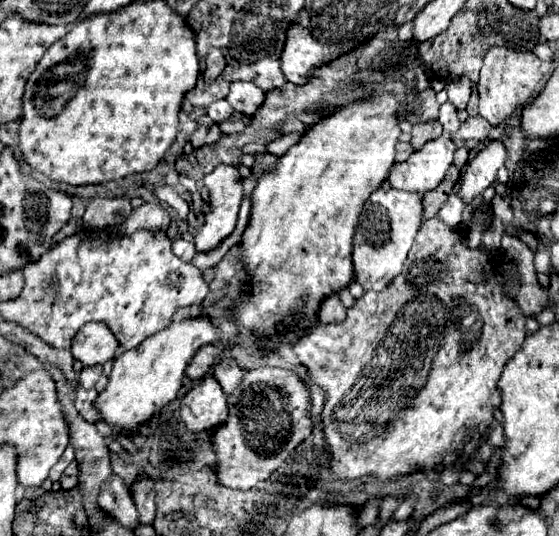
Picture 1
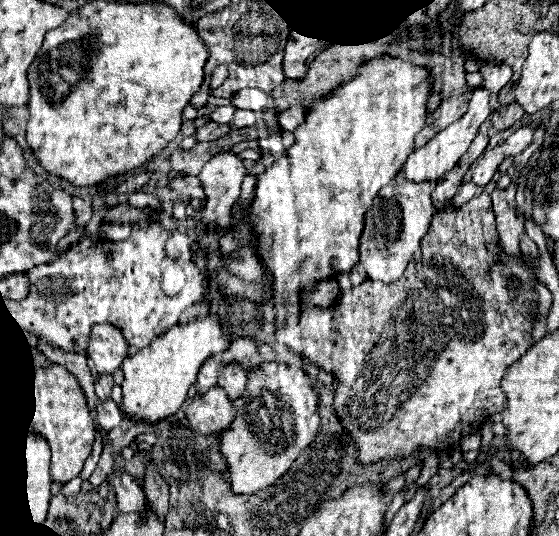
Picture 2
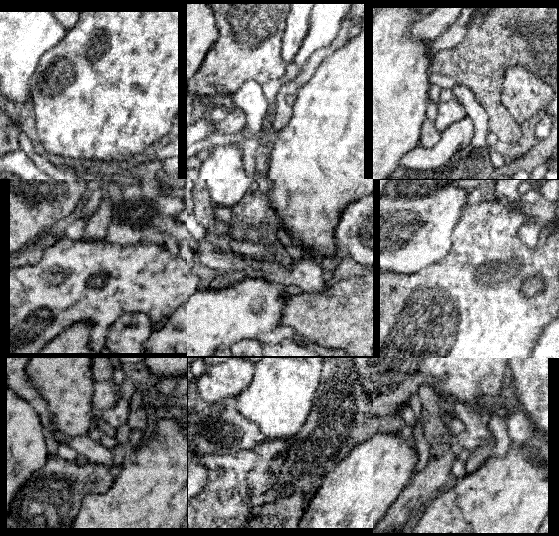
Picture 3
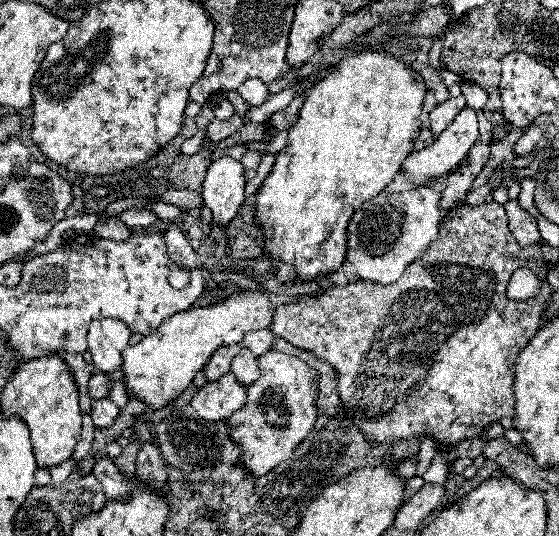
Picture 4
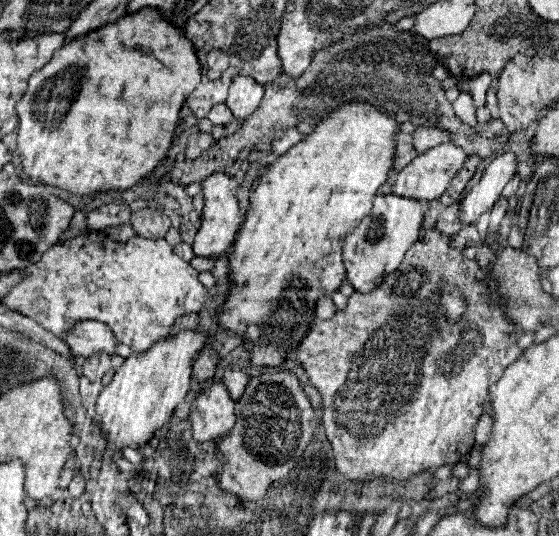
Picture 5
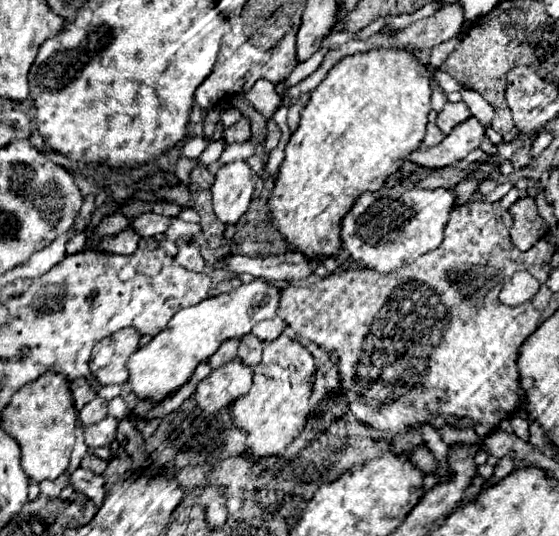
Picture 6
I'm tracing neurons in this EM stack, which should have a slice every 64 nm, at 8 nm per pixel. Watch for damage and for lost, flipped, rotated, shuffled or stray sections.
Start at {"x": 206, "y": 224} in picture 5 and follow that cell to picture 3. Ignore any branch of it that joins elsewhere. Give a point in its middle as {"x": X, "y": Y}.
{"x": 222, "y": 177}

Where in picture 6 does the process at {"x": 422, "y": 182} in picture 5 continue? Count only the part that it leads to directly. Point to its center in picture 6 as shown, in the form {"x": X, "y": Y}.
{"x": 468, "y": 135}

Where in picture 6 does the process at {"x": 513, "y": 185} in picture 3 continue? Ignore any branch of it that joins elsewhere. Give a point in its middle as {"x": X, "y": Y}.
{"x": 497, "y": 194}

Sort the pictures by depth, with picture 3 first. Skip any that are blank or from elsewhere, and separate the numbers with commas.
3, 6, 4, 2, 1, 5

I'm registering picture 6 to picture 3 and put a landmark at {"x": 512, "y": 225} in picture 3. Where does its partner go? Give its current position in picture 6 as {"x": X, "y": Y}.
{"x": 508, "y": 228}

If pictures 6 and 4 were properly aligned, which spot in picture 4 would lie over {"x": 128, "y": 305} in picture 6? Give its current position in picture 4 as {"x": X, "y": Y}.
{"x": 122, "y": 296}

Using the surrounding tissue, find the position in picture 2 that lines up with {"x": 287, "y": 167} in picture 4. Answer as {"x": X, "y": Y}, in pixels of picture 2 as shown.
{"x": 295, "y": 160}

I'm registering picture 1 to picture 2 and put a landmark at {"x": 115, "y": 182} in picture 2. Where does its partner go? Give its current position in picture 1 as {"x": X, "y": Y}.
{"x": 115, "y": 180}

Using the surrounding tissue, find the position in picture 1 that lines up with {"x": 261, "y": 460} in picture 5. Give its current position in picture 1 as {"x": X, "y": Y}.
{"x": 251, "y": 459}

